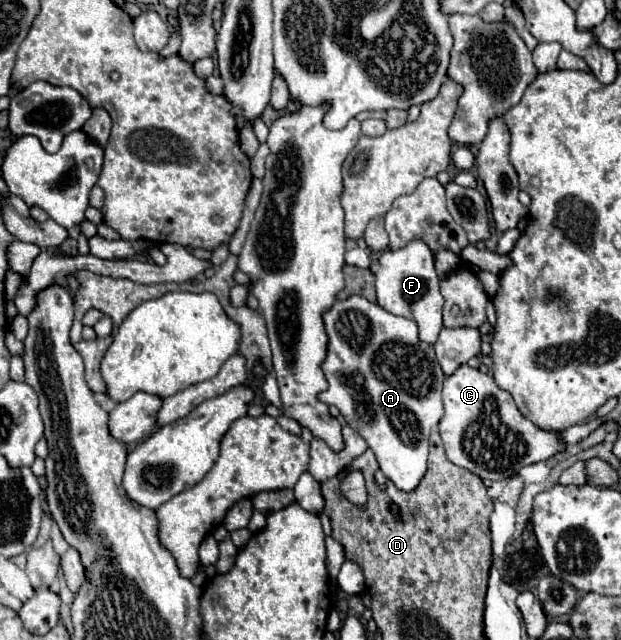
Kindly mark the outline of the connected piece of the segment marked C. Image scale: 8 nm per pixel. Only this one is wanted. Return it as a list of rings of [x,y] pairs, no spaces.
[[[468,364],[460,366],[444,380],[442,400],[444,416],[440,420],[440,436],[446,448],[446,456],[456,466],[466,468],[482,480],[510,478],[522,466],[548,460],[566,448],[560,432],[534,426],[516,408],[514,398],[496,386],[490,374],[482,374]]]

